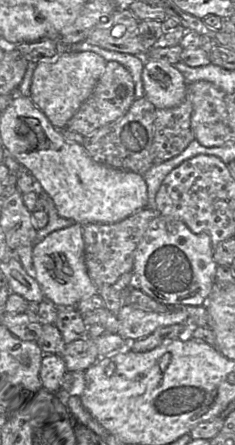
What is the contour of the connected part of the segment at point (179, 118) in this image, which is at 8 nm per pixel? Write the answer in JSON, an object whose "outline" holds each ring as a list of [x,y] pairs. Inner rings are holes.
{"outline":[[[187,89],[187,95],[180,105],[174,108],[155,110],[154,141],[153,141],[154,165],[159,165],[169,159],[178,156],[195,139],[191,125],[191,114],[192,114],[192,102],[188,95],[188,89]]]}

